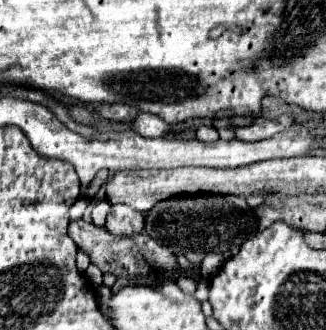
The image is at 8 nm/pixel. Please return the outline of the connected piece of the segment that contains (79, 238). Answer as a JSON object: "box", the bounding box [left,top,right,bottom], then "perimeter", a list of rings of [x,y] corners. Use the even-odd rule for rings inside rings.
{"box":[68,219,176,279],"perimeter":[[[78,219],[78,221],[70,221],[68,235],[72,237],[72,241],[84,253],[90,255],[94,265],[98,265],[104,273],[114,273],[116,277],[130,277],[130,279],[134,279],[138,275],[148,275],[148,273],[152,273],[156,269],[170,271],[170,269],[176,267],[176,257],[172,255],[172,251],[168,251],[166,247],[156,243],[146,233],[118,237],[118,235],[108,233],[104,227],[96,227],[94,223],[86,223],[84,219]]]}

